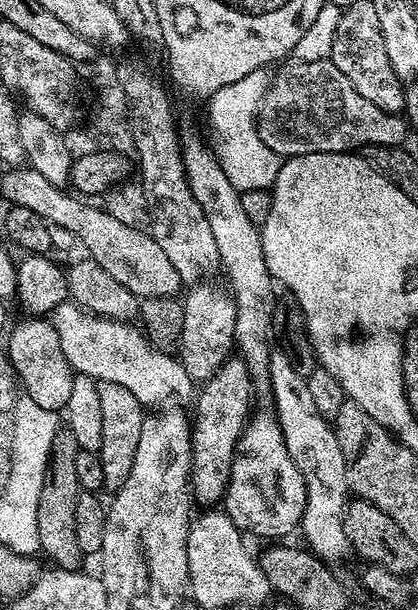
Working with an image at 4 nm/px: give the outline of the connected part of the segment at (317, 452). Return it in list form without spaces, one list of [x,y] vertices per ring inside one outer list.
[[[277,349],[270,353],[270,390],[269,398],[274,398],[273,414],[278,416],[278,424],[288,449],[288,457],[296,461],[306,482],[306,508],[302,514],[300,535],[306,538],[305,546],[327,564],[334,565],[337,559],[351,554],[350,542],[346,536],[346,462],[336,441],[336,433],[331,420],[321,415],[308,393],[305,378],[297,375],[288,365],[284,353]]]

